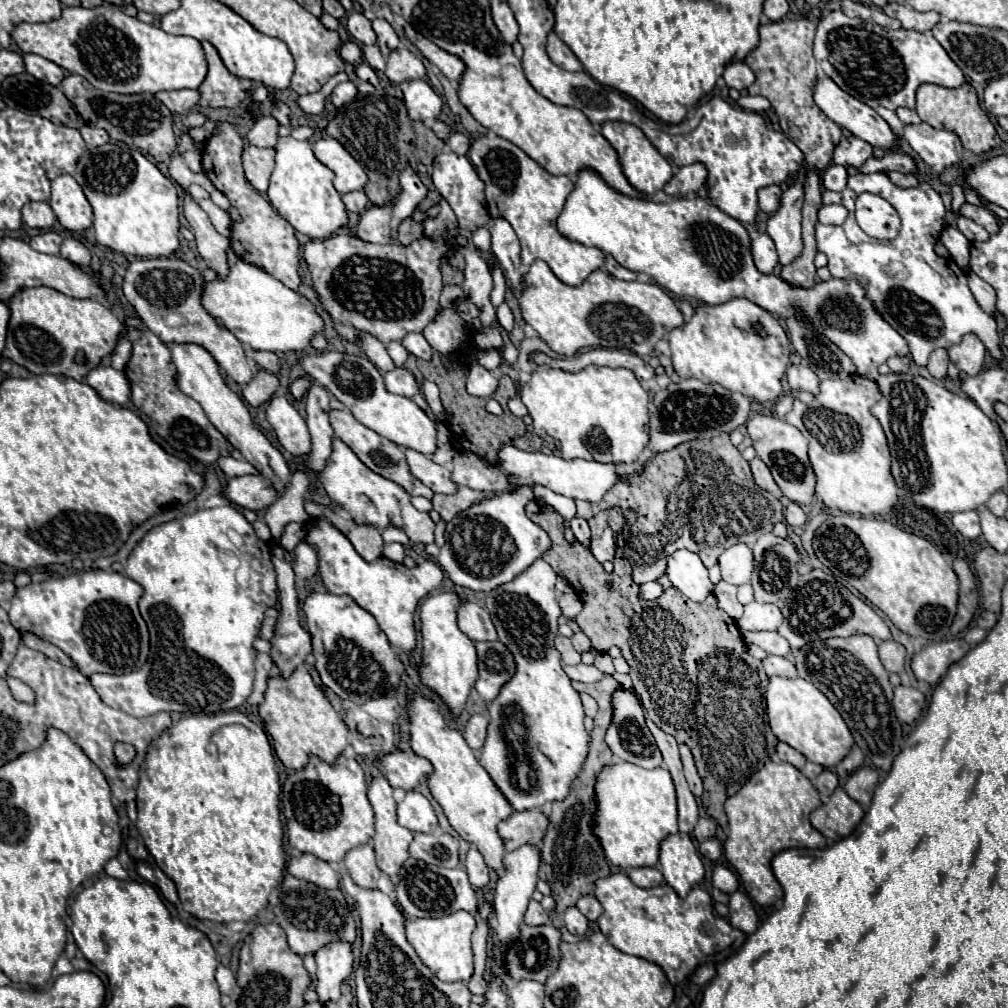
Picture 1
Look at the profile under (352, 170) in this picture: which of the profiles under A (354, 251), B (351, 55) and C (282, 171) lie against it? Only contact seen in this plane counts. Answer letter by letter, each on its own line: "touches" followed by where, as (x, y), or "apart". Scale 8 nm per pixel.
A: apart
B: apart
C: touches (326, 167)

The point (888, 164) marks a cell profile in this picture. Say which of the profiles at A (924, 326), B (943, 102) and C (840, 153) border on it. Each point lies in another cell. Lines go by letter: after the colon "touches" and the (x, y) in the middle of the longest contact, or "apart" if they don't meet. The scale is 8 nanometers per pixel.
A: touches (872, 172)
B: apart
C: touches (866, 159)

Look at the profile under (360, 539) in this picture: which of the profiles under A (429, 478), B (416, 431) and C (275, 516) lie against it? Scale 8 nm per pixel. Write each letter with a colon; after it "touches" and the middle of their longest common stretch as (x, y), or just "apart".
A: apart
B: apart
C: touches (305, 509)

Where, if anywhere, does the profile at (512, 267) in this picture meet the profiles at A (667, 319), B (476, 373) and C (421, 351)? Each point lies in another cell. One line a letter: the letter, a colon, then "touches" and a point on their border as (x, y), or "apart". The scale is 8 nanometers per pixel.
A: touches (521, 282)
B: apart
C: apart

